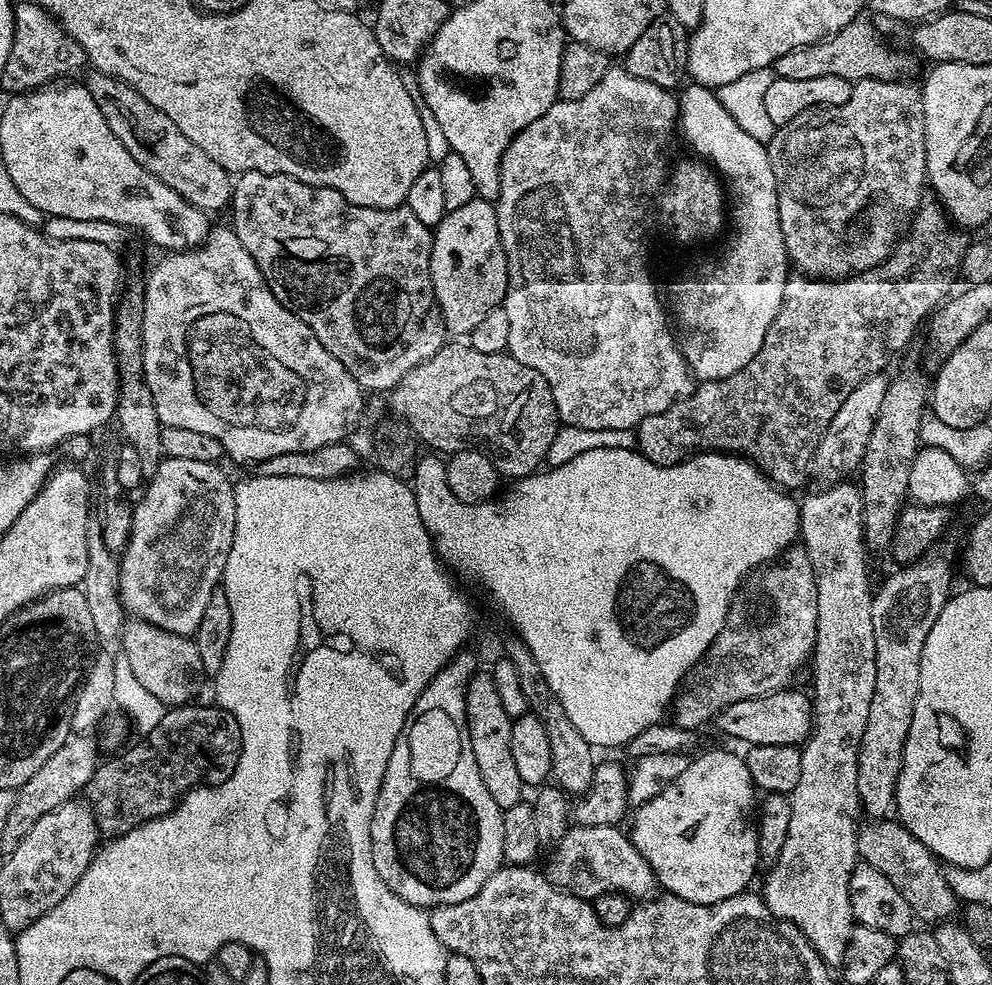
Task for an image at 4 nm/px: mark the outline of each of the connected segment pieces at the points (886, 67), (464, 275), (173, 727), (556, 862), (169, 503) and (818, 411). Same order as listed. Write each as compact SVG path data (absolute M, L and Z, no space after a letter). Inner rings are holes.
M857 18L854 22L850 22L850 26L838 30L834 35L828 36L824 40L814 42L810 46L798 46L798 50L790 50L790 54L782 54L782 58L776 60L774 72L779 78L826 78L833 76L834 78L846 78L853 82L858 80L904 80L911 77L908 75L916 68L917 57L911 51L908 52L899 52L898 49L891 48L876 33L874 25L867 24L864 18Z
M477 198L458 206L458 210L448 210L432 233L430 278L445 329L456 335L453 337L467 338L490 310L503 305L508 289L508 259L498 234L493 201Z
M193 702L191 704L182 704L179 706L172 706L165 711L162 722L158 722L158 726L154 726L154 730L150 730L143 737L144 740L141 744L136 744L133 748L125 747L113 760L108 760L97 767L96 772L90 778L88 787L86 789L86 800L90 805L93 812L96 814L97 821L104 822L104 820L112 820L112 824L116 827L116 830L127 830L129 828L136 827L137 824L142 824L146 820L153 820L159 816L165 816L167 812L172 811L177 804L181 803L182 797L185 792L189 792L191 788L203 785L207 782L209 785L219 784L221 780L228 777L228 773L236 767L238 758L240 757L240 727L236 722L235 716L232 716L228 712L224 712L219 706L211 706L207 708L206 705L200 704L201 702Z
M615 823L569 827L548 856L548 883L579 900L596 900L607 892L620 892L629 898L648 898L657 891L656 875L632 844L627 831L619 832Z
M165 458L158 466L158 474L154 474L147 481L146 487L139 493L140 501L135 501L132 510L132 525L130 538L124 547L120 561L120 602L129 617L144 620L150 626L158 626L170 634L191 637L198 630L198 622L202 622L202 614L206 611L206 602L210 602L210 594L224 579L226 558L230 558L230 546L234 542L234 484L223 472L220 464L210 462L190 462L187 458Z
M927 204L913 215L906 235L877 268L845 276L842 280L789 275L782 306L758 354L754 354L752 361L742 366L738 374L697 383L686 398L662 410L662 414L643 420L635 429L640 455L655 464L679 464L697 452L730 452L751 460L777 488L802 487L804 479L810 476L816 444L834 414L838 414L842 402L846 402L850 390L867 376L881 371L895 352L902 351L911 342L916 327L920 323L921 327L949 299L952 283L958 280L969 237L953 227L943 207Z

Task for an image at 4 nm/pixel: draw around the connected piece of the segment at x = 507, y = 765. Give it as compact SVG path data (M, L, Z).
M478 670L470 678L466 686L466 718L468 719L468 733L470 746L474 750L474 758L478 762L478 770L482 774L482 782L486 782L486 790L490 798L498 802L498 806L505 810L521 803L526 785L522 778L518 778L518 769L514 767L514 754L510 754L510 738L512 737L512 721L514 719L502 707L502 701L494 686L491 671Z

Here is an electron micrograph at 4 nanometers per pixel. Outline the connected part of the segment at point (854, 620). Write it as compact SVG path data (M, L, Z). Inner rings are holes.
M841 482L828 484L821 492L812 492L798 504L798 536L804 550L808 553L812 568L816 572L816 589L818 590L818 622L816 623L816 649L812 652L810 669L812 668L812 730L808 739L802 745L802 774L798 778L798 786L790 794L790 830L786 830L786 843L782 846L782 854L767 869L768 881L764 884L762 895L766 906L779 920L790 922L806 934L806 938L818 950L818 954L830 966L843 965L848 939L854 927L852 911L850 910L850 878L858 863L856 854L856 833L858 819L856 812L861 811L860 795L858 794L858 750L862 742L862 734L866 730L866 718L870 718L870 702L874 698L874 674L876 673L876 651L874 650L874 618L872 617L872 598L874 584L868 581L868 556L864 543L864 500L860 489L855 483Z

